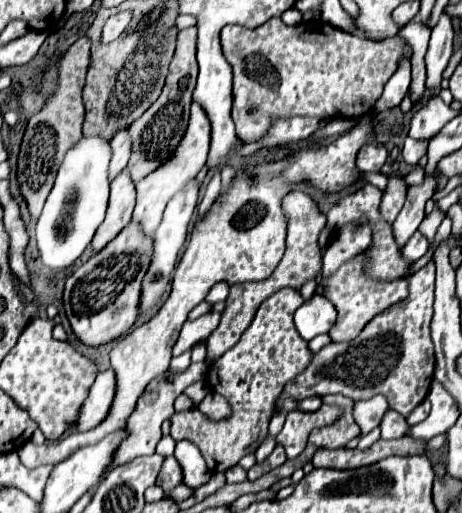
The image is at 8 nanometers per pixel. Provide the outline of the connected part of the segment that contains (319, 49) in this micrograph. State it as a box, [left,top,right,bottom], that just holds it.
[221,17,407,143]

